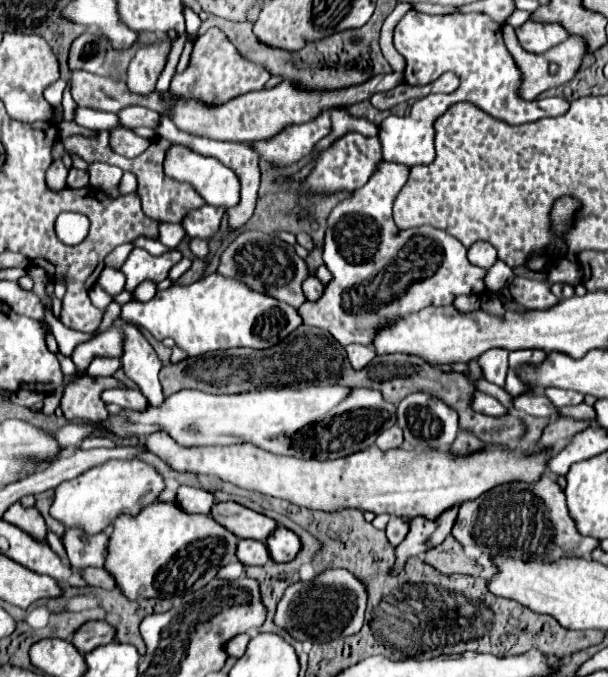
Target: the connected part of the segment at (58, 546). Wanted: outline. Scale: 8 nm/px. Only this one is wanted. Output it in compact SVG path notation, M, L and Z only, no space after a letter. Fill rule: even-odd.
M48 530L46 541L48 542L52 550L54 550L54 552L56 552L56 554L58 554L62 560L67 559L65 548L56 534Z

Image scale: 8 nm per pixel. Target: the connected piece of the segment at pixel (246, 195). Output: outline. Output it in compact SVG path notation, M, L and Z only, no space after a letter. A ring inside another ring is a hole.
M166 116L160 118L160 124L156 128L156 134L160 138L166 138L174 144L182 144L202 156L216 156L224 166L228 166L230 170L234 170L234 174L238 176L240 184L242 184L242 198L240 198L240 204L234 206L234 208L228 208L228 232L234 232L238 230L242 224L246 224L246 220L252 216L254 212L254 206L256 206L256 198L258 198L258 186L260 186L260 154L252 148L250 142L220 142L220 140L210 140L210 138L202 138L202 136L190 136L188 132L182 132L174 126L174 122Z

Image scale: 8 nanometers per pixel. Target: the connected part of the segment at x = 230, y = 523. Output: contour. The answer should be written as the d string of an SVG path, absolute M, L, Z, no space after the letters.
M218 502L212 506L210 516L230 530L236 538L250 538L264 542L272 530L276 528L276 522L264 514L258 514L254 510L248 510L236 502Z

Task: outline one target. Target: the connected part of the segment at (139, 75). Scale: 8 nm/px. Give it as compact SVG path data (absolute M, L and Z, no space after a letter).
M164 40L160 44L142 44L138 48L136 58L130 62L126 76L126 84L132 94L148 96L154 92L156 80L164 70L170 46L172 42Z

